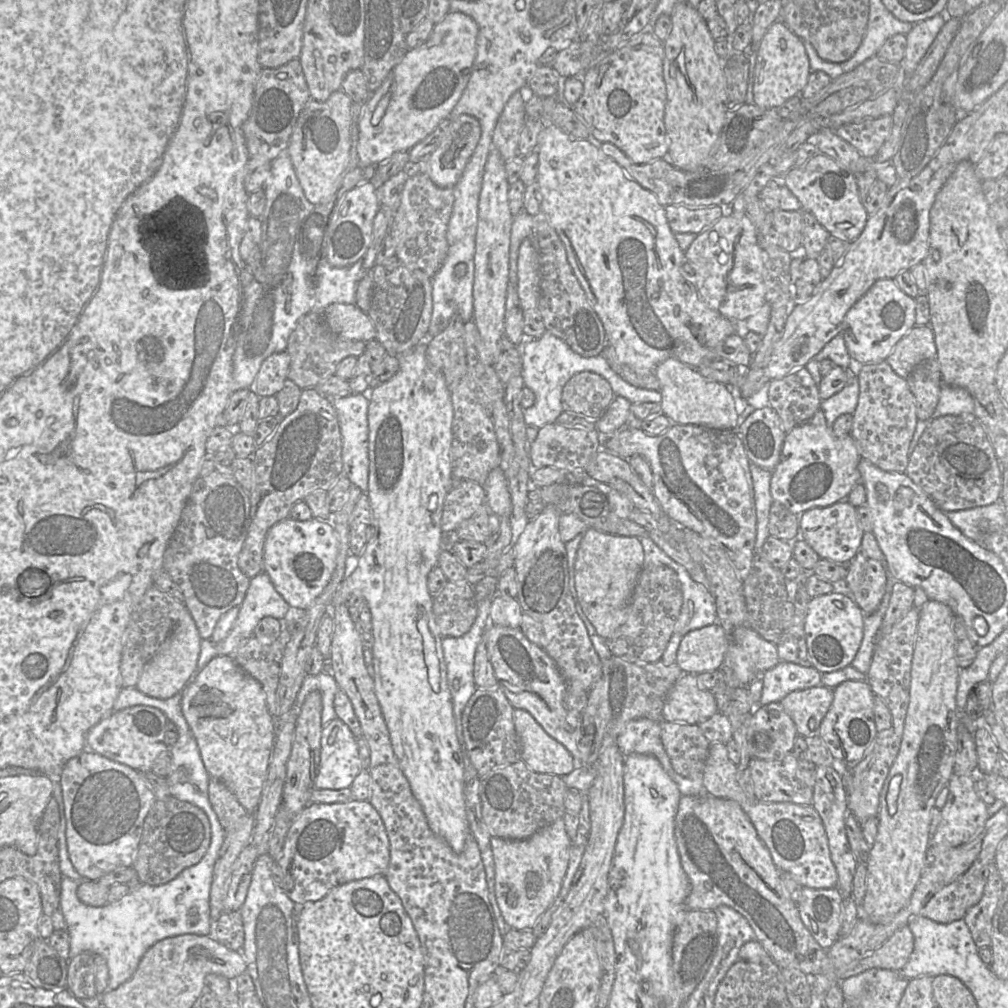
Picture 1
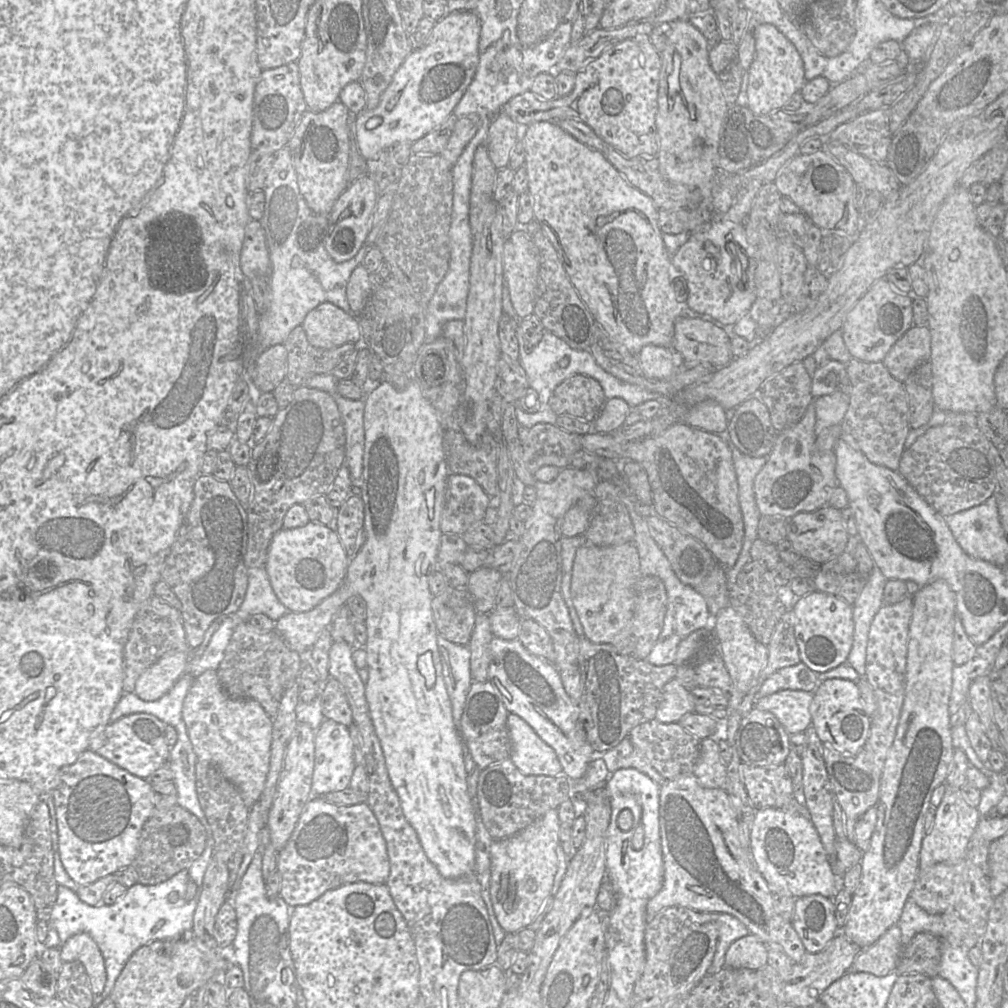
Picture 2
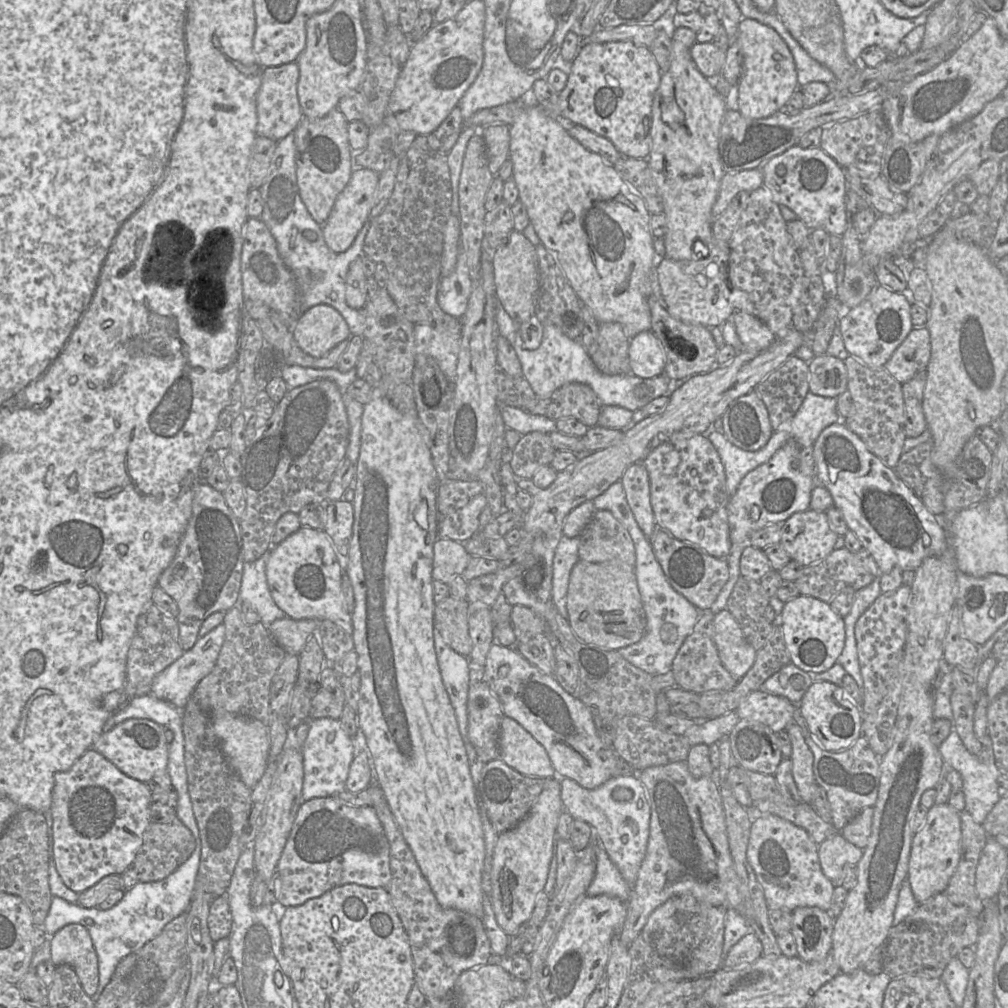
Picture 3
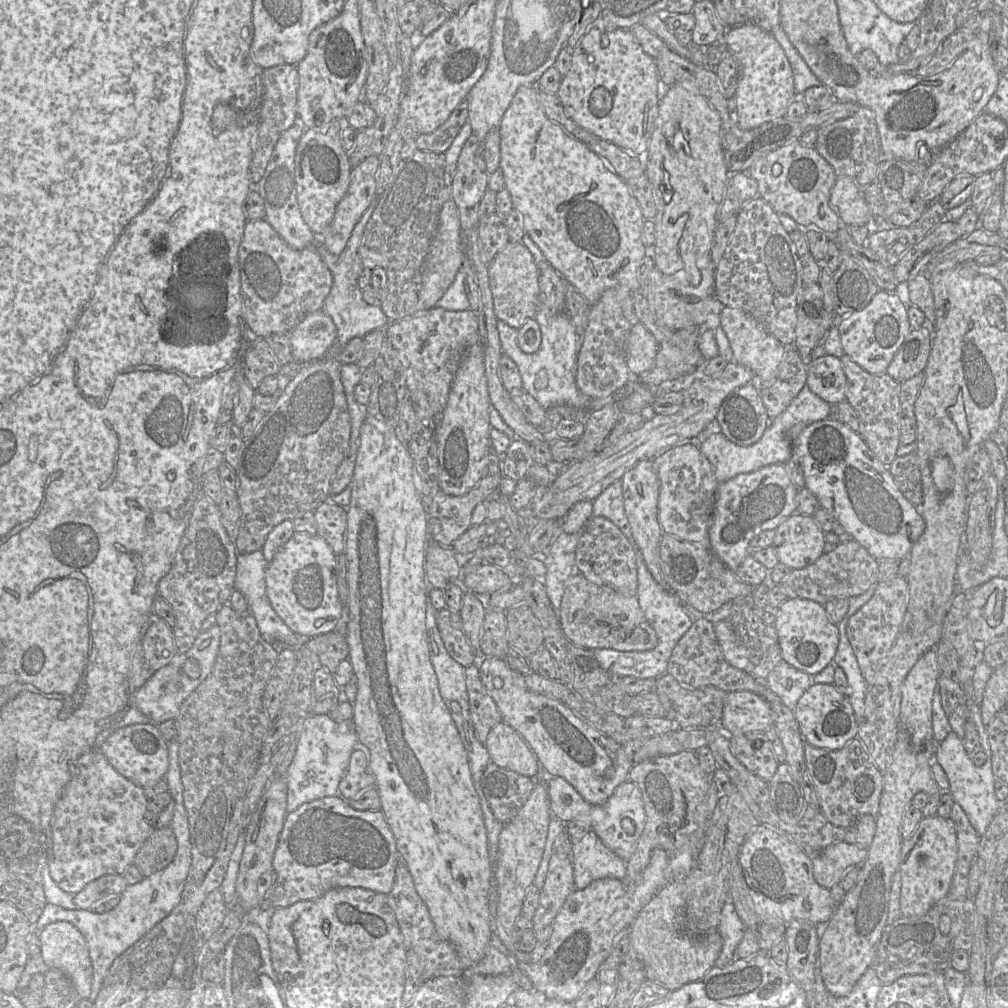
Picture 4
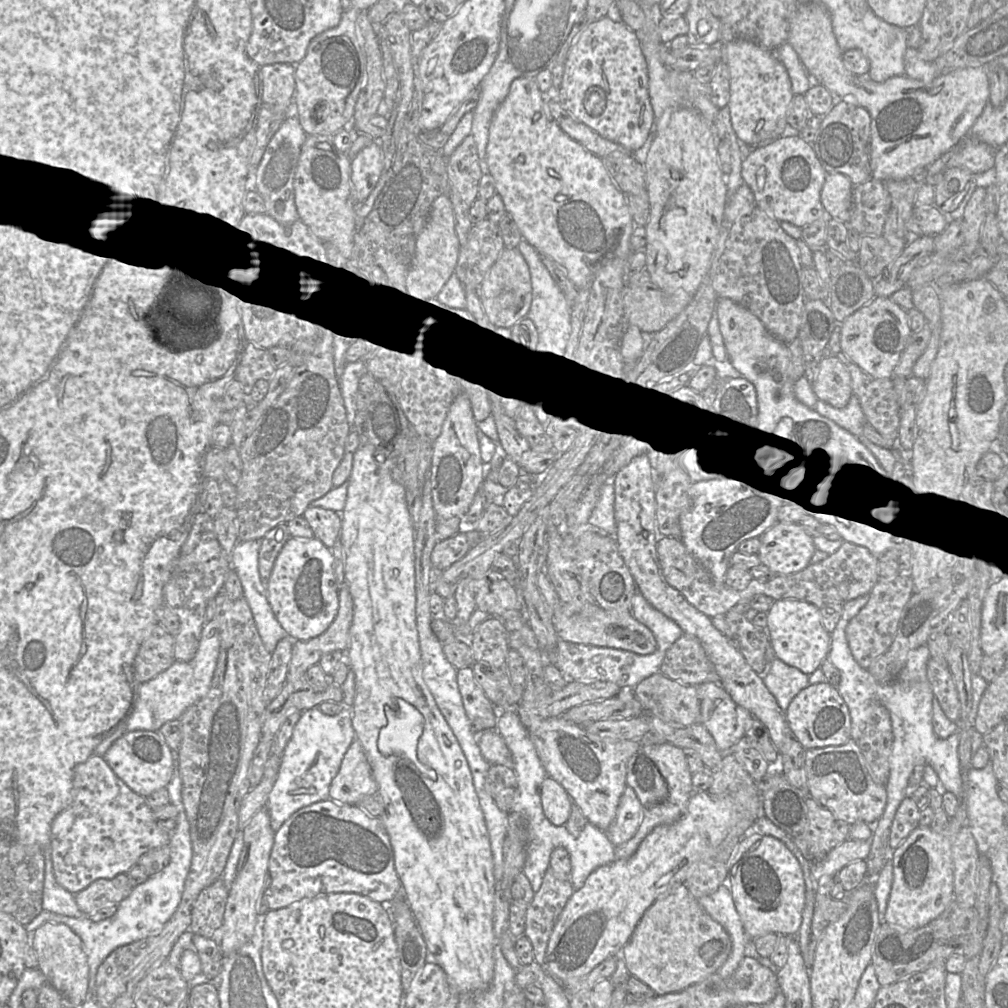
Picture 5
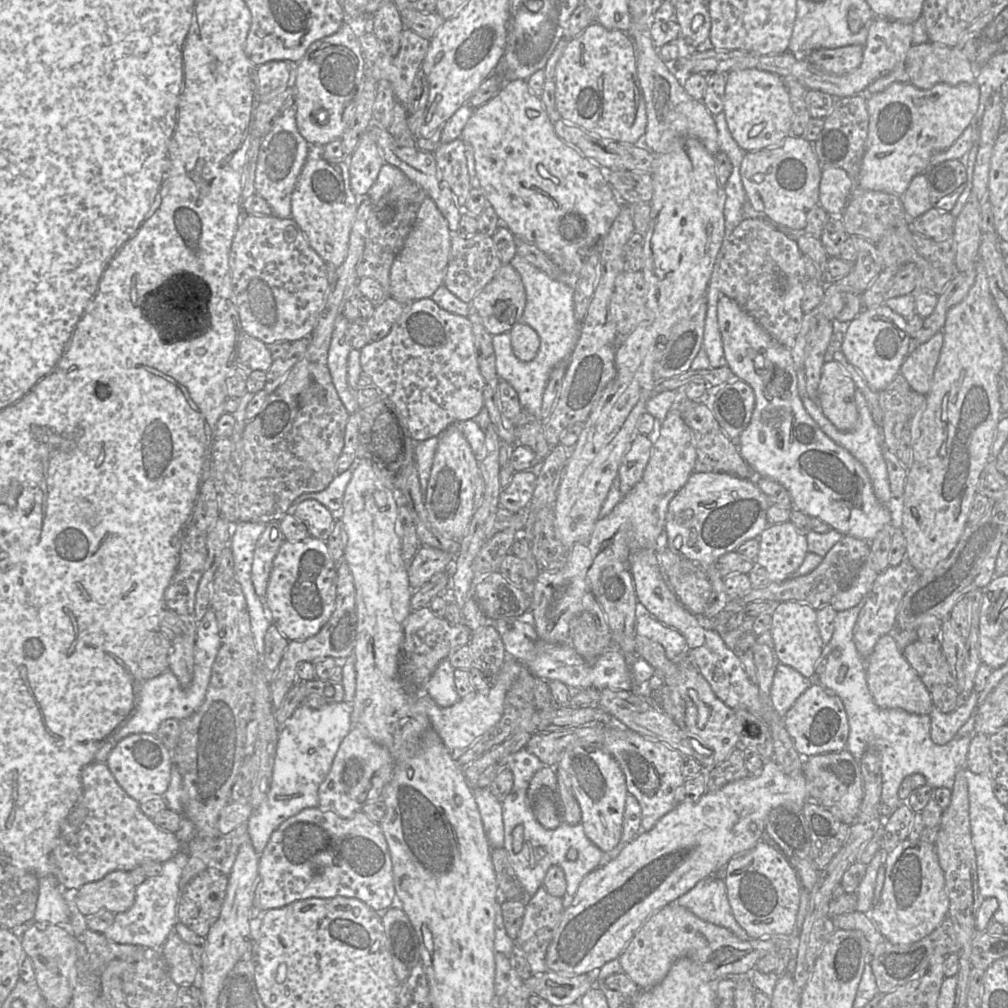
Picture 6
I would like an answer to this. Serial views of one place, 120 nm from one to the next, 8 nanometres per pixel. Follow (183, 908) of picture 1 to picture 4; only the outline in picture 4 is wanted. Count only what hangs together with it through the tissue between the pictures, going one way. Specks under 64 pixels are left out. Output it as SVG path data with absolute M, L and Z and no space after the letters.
M175 804L171 826L177 839L177 852L173 861L163 870L144 877L134 885L127 885L120 894L118 905L106 913L96 913L93 909L64 909L62 907L46 904L42 915L35 924L33 933L39 933L47 925L54 922L69 922L73 924L84 936L93 968L93 981L89 1000L93 1003L101 989L103 979L113 961L162 921L179 903L181 894L192 862L190 831L186 824L185 815L181 806Z

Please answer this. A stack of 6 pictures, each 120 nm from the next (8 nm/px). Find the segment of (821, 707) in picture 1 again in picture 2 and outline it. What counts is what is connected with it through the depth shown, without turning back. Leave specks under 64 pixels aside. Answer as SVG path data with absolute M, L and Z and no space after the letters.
M782 690L771 695L757 698L754 708L769 711L792 734L811 731L810 706L813 692L802 690Z

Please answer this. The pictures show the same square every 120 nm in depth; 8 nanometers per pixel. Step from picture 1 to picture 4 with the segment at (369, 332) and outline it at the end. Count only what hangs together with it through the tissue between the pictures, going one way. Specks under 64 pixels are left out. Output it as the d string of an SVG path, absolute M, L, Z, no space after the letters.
M323 310L304 317L289 333L293 360L307 363L319 360L332 351L337 329Z

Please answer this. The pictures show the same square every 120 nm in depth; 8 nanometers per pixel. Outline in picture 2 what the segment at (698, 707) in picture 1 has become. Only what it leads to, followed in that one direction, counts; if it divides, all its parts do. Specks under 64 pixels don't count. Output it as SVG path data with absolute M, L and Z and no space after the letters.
M678 679L669 681L663 690L655 719L663 723L676 723L684 715L694 712L691 690Z

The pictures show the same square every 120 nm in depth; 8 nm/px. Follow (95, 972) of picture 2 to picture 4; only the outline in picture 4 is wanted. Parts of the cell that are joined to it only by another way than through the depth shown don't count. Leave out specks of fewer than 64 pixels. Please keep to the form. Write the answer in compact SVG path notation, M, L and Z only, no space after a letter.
M54 922L39 934L40 956L50 969L62 971L79 995L87 999L91 993L93 968L87 942L82 933L69 922Z

